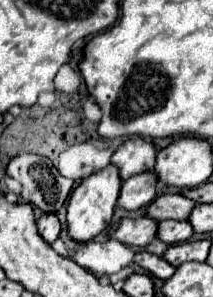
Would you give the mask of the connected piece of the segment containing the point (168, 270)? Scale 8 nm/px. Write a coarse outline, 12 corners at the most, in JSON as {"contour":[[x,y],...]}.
{"contour":[[138,252],[134,262],[154,276],[168,280],[176,272],[164,258]]}

